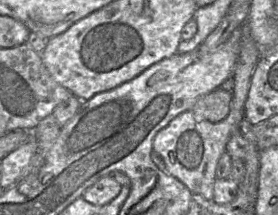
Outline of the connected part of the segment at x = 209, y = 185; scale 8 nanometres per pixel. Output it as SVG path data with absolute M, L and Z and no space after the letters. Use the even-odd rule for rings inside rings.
M243 25L239 56L233 73L235 85L229 115L219 123L210 123L195 118L190 110L185 111L171 120L153 139L153 151L162 157L166 165L166 172L181 181L193 195L213 199L218 161L226 152L226 146L231 136L238 130L241 131L250 81L259 59L260 52L257 44L249 34L247 25Z

